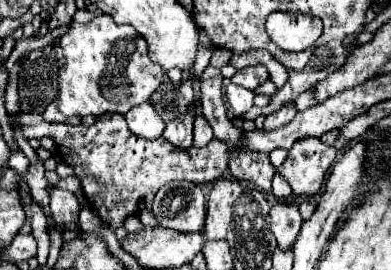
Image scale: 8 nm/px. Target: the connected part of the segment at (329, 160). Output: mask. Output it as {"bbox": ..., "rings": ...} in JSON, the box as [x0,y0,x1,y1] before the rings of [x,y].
{"bbox":[277,138,337,196],"rings":[[[305,138],[293,144],[277,172],[289,182],[295,196],[315,196],[335,158],[337,150],[333,146],[323,144],[319,138]]]}

